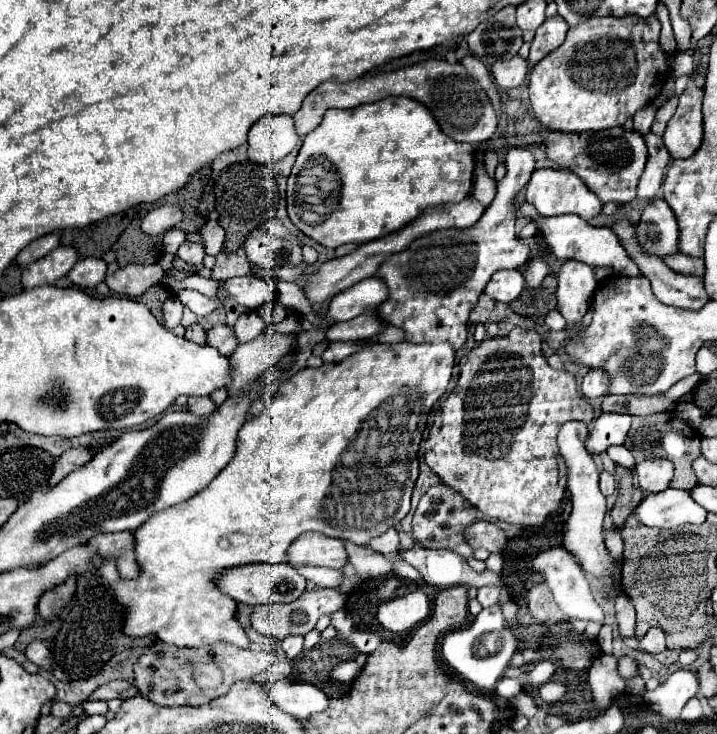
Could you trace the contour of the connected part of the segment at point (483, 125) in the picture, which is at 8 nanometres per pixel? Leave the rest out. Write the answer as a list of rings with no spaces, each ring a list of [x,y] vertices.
[[[425,60],[415,66],[379,74],[375,78],[357,78],[351,82],[323,82],[303,100],[301,110],[293,116],[295,130],[299,136],[309,134],[323,120],[325,112],[331,108],[357,108],[359,104],[377,102],[387,96],[409,96],[421,104],[425,104],[435,116],[437,124],[447,136],[453,136],[455,142],[479,144],[491,140],[497,130],[497,114],[493,112],[493,104],[489,104],[489,96],[485,90],[467,74],[463,64],[449,64],[447,60]]]

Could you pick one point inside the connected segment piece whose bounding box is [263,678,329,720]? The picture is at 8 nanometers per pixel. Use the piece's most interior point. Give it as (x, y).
(301, 700)

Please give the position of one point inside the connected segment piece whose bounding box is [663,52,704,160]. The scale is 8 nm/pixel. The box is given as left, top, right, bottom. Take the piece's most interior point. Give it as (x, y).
(684, 133)

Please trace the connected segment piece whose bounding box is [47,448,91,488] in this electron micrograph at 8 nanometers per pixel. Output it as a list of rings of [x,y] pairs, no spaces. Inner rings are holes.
[[[69,448],[61,458],[59,462],[55,464],[55,470],[53,470],[53,476],[49,478],[49,488],[51,486],[57,486],[67,474],[71,474],[73,470],[81,468],[83,464],[87,464],[91,460],[91,452],[87,448]]]

